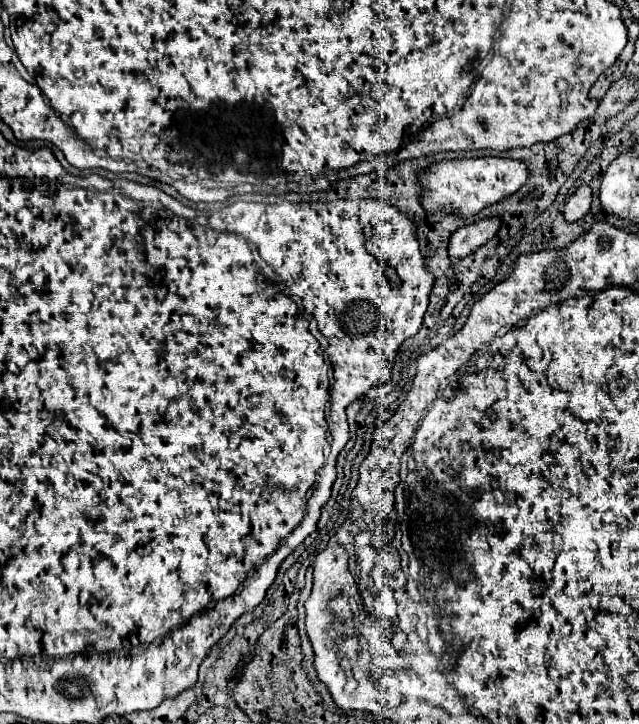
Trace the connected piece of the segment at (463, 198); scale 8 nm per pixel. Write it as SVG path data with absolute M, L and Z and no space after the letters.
M481 157L481 159L453 159L439 161L421 175L423 189L423 207L427 211L437 209L455 209L459 215L475 215L483 207L501 201L503 197L515 193L527 181L527 163L501 157Z

